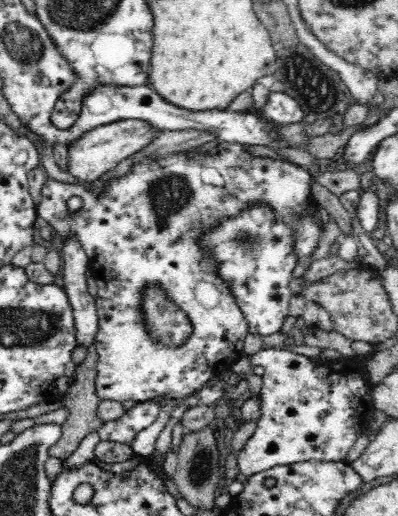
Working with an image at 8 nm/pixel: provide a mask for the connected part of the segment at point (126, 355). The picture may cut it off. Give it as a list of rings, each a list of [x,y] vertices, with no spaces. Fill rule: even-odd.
[[[218,141],[217,148],[209,154],[208,152],[205,154],[198,154],[198,152],[190,152],[189,154],[186,154],[186,152],[180,152],[168,155],[168,157],[165,158],[156,159],[149,157],[145,160],[136,162],[135,164],[132,164],[131,170],[127,171],[123,176],[120,176],[119,178],[108,178],[106,181],[102,181],[102,183],[98,182],[97,185],[101,190],[101,192],[98,192],[98,195],[96,192],[88,191],[88,188],[82,186],[82,184],[72,184],[68,181],[62,182],[50,177],[46,180],[41,191],[41,200],[37,207],[37,213],[42,219],[44,219],[44,221],[46,221],[46,223],[54,228],[56,236],[58,236],[60,241],[68,241],[68,239],[76,236],[75,238],[80,242],[84,251],[87,255],[90,255],[90,259],[88,259],[90,265],[92,265],[96,271],[102,273],[104,283],[106,283],[106,287],[102,289],[102,293],[104,293],[104,295],[102,295],[102,301],[100,301],[100,303],[95,303],[99,317],[99,331],[95,338],[95,350],[97,351],[98,356],[95,388],[98,397],[101,400],[110,399],[110,401],[140,402],[146,399],[160,397],[160,395],[170,399],[180,399],[180,397],[186,397],[186,395],[190,395],[190,393],[202,389],[202,387],[206,385],[208,379],[214,377],[214,375],[217,375],[218,373],[224,373],[224,371],[230,370],[231,365],[245,355],[243,349],[244,340],[250,334],[250,330],[248,330],[248,322],[246,322],[246,318],[244,318],[244,314],[242,314],[242,310],[240,310],[236,298],[232,298],[230,286],[218,276],[219,274],[217,273],[217,268],[214,266],[213,257],[200,248],[198,241],[200,241],[200,238],[203,236],[206,236],[213,228],[216,228],[224,219],[240,216],[241,212],[251,204],[268,204],[268,206],[276,212],[276,218],[278,218],[278,220],[294,222],[292,223],[292,230],[294,230],[294,238],[296,238],[294,245],[295,254],[298,257],[298,261],[306,260],[309,257],[308,255],[318,247],[318,240],[320,240],[323,233],[322,223],[319,223],[319,221],[315,219],[314,214],[310,217],[303,217],[303,215],[301,215],[305,211],[305,204],[308,204],[309,200],[313,199],[312,192],[310,192],[312,184],[312,176],[309,174],[308,170],[302,166],[298,166],[286,160],[254,156],[246,150],[244,144],[224,141]],[[72,197],[78,197],[81,201],[81,209],[76,211],[76,213],[71,213],[67,207],[68,200]],[[146,286],[160,286],[160,288],[164,288],[164,294],[166,294],[166,296],[168,296],[168,298],[170,298],[180,310],[186,312],[186,315],[188,315],[188,321],[192,324],[193,331],[189,336],[188,341],[182,343],[180,347],[168,347],[167,345],[163,345],[163,343],[154,340],[154,338],[148,334],[148,327],[145,327],[141,314],[141,301],[143,300],[141,295]]]

